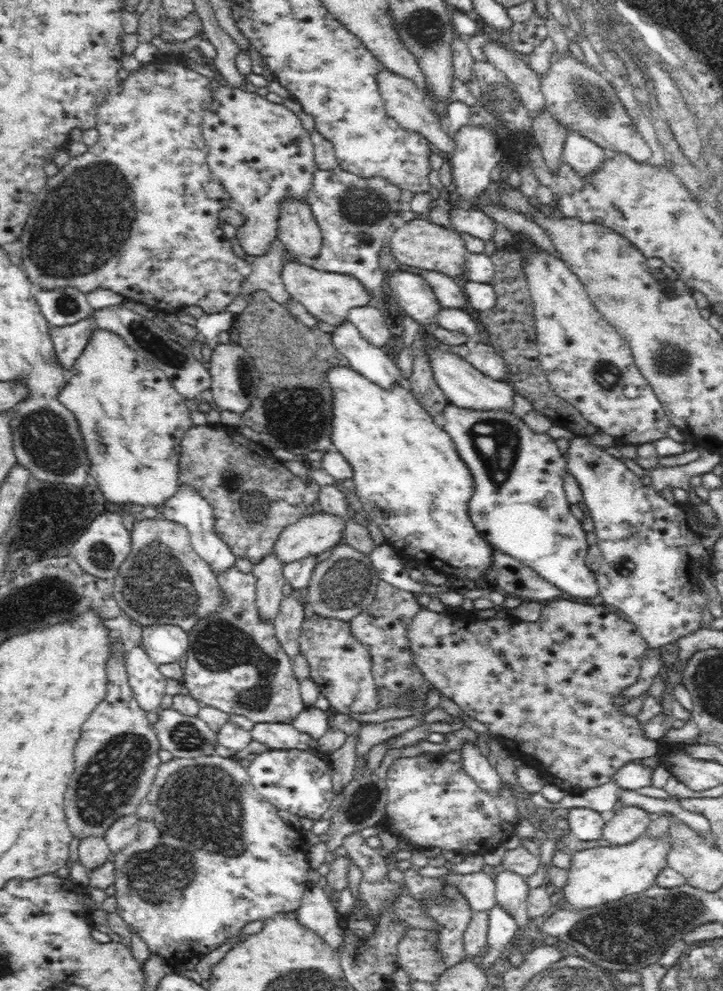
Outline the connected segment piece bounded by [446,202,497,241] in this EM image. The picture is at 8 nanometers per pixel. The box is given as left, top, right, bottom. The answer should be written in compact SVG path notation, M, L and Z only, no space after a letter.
M453 202L447 211L447 221L460 234L468 234L483 241L488 241L497 230L494 220L481 210L466 210Z

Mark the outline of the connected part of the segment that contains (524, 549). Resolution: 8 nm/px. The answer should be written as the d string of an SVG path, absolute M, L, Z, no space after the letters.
M449 403L441 413L445 420L442 428L450 435L458 456L474 479L474 492L468 500L468 516L475 529L494 549L523 562L566 594L574 598L594 598L598 594L598 585L587 567L585 557L589 546L586 532L570 512L570 502L564 490L567 458L560 453L556 440L548 433L536 434L512 410L480 411Z

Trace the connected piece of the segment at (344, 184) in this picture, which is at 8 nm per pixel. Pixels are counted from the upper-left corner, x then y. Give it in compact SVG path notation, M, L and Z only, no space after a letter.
M338 167L317 170L313 177L313 188L308 192L306 202L321 229L323 241L318 256L307 260L308 266L322 272L348 274L353 278L360 278L360 283L370 290L370 294L374 294L372 298L378 300L380 304L384 304L384 298L382 298L384 272L378 264L378 256L380 256L382 246L385 246L384 240L389 238L388 230L394 224L394 218L398 216L398 212L404 210L404 206L398 204L400 196L402 196L402 190L399 186L389 184L380 177L365 180L364 177L355 176Z

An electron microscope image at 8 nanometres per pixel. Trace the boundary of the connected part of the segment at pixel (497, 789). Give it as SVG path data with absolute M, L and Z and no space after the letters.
M466 743L461 748L464 771L492 796L498 796L503 789L503 781L496 767L492 767L474 743Z

